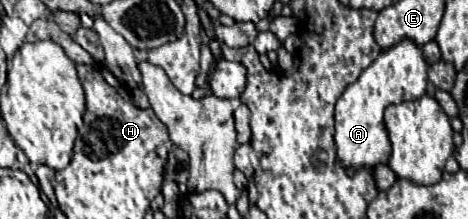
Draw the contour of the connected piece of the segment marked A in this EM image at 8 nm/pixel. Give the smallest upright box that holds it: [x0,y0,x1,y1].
[336,39,428,175]

